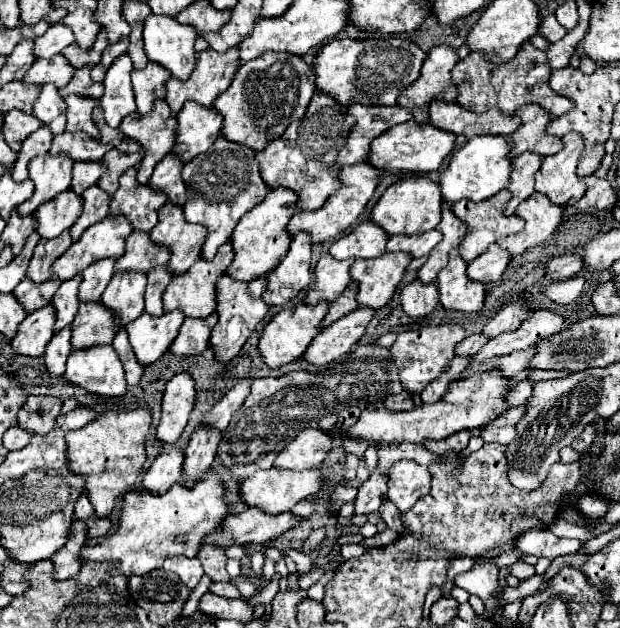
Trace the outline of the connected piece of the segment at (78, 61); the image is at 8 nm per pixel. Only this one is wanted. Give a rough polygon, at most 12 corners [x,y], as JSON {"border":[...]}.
{"border":[[100,31],[90,49],[76,43],[62,51],[68,63],[78,67],[100,63],[108,45],[106,31]]}

